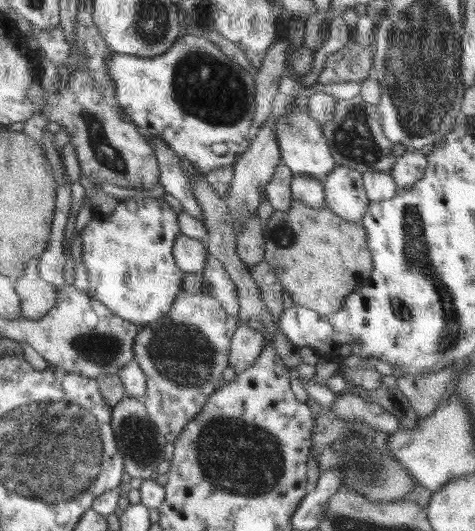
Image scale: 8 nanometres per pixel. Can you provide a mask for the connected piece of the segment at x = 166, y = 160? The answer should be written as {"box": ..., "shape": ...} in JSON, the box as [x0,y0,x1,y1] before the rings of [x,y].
{"box":[149,136,203,222],"shape":[[[152,136],[149,142],[154,148],[160,170],[159,189],[176,198],[178,207],[186,214],[203,222],[203,214],[201,214],[199,206],[197,206],[197,199],[192,193],[191,182],[181,168],[180,158],[160,138]]]}

